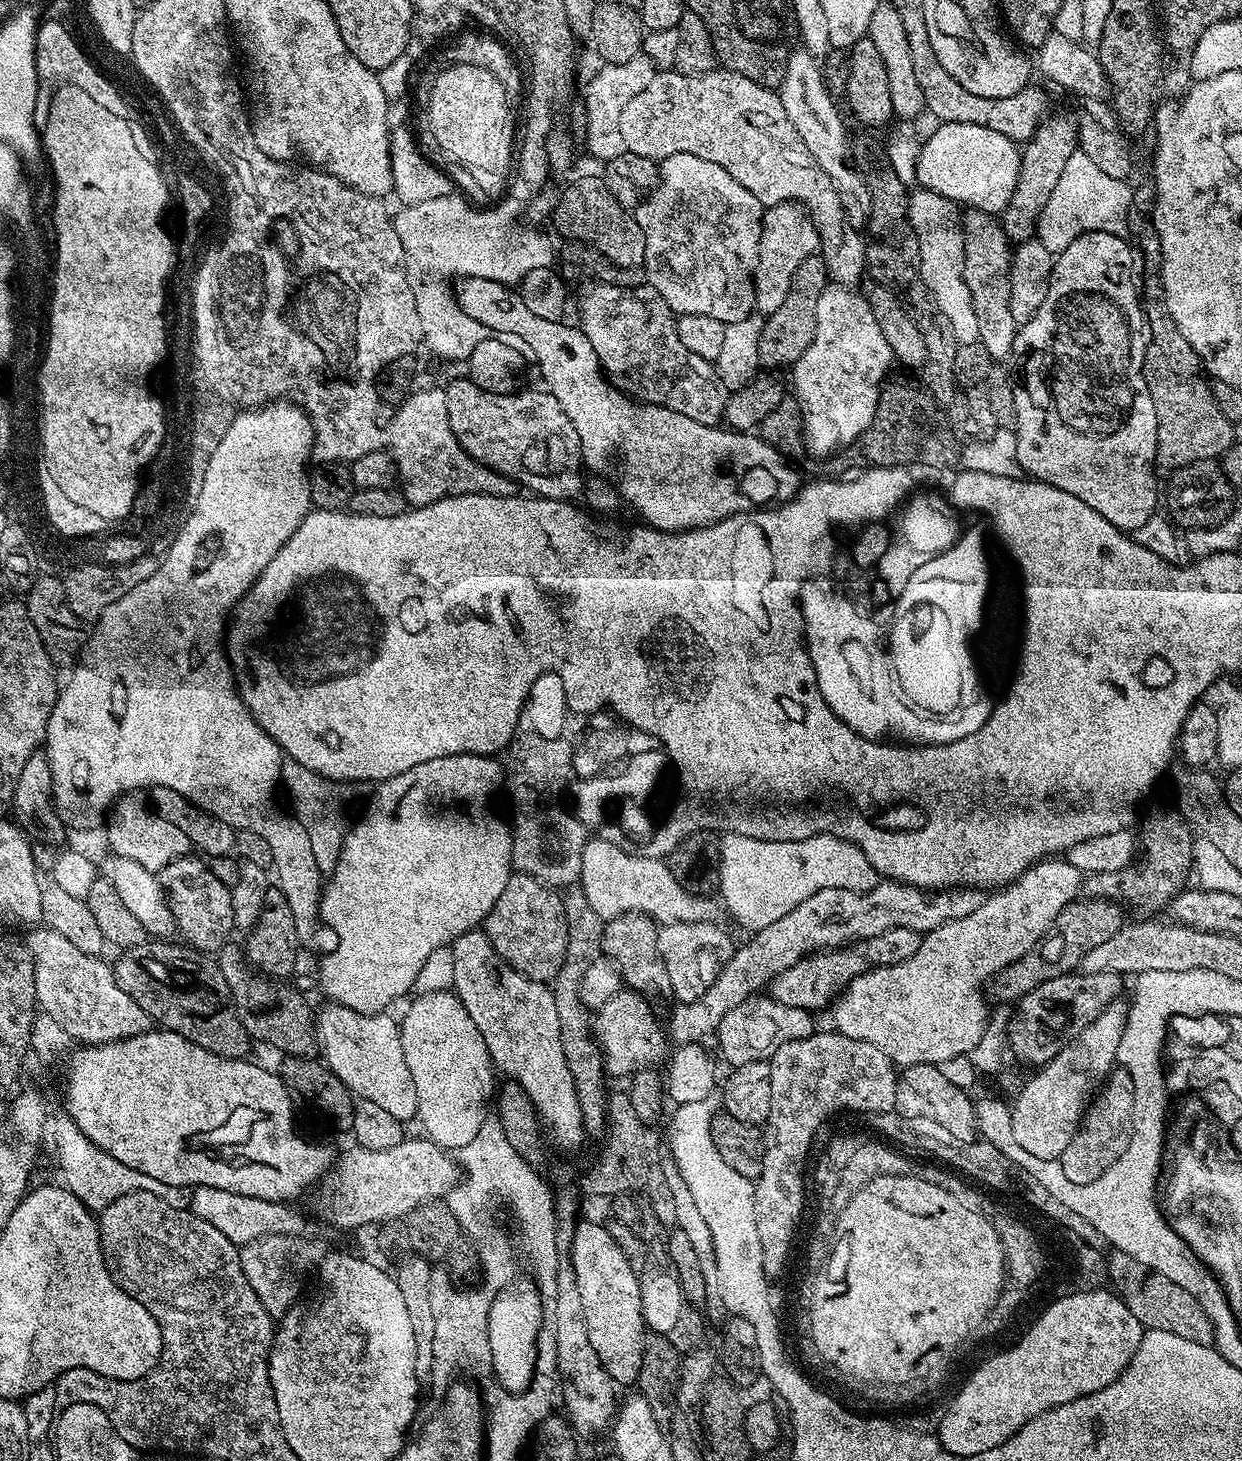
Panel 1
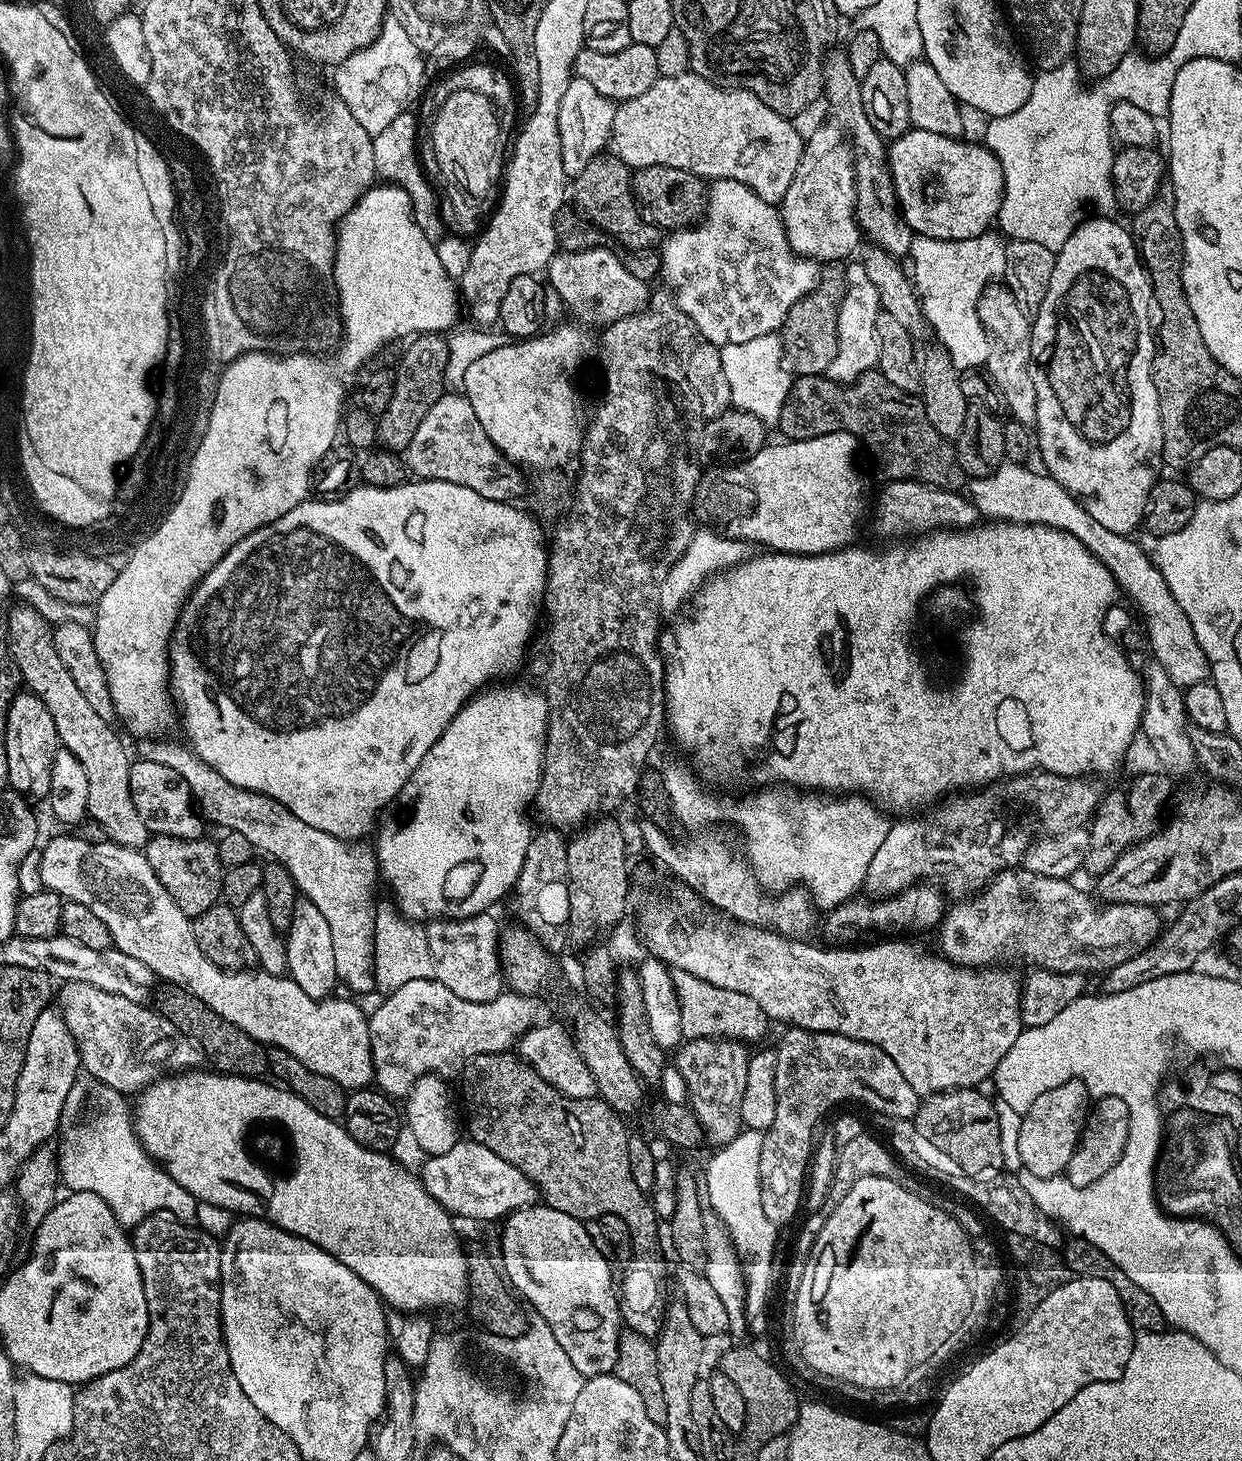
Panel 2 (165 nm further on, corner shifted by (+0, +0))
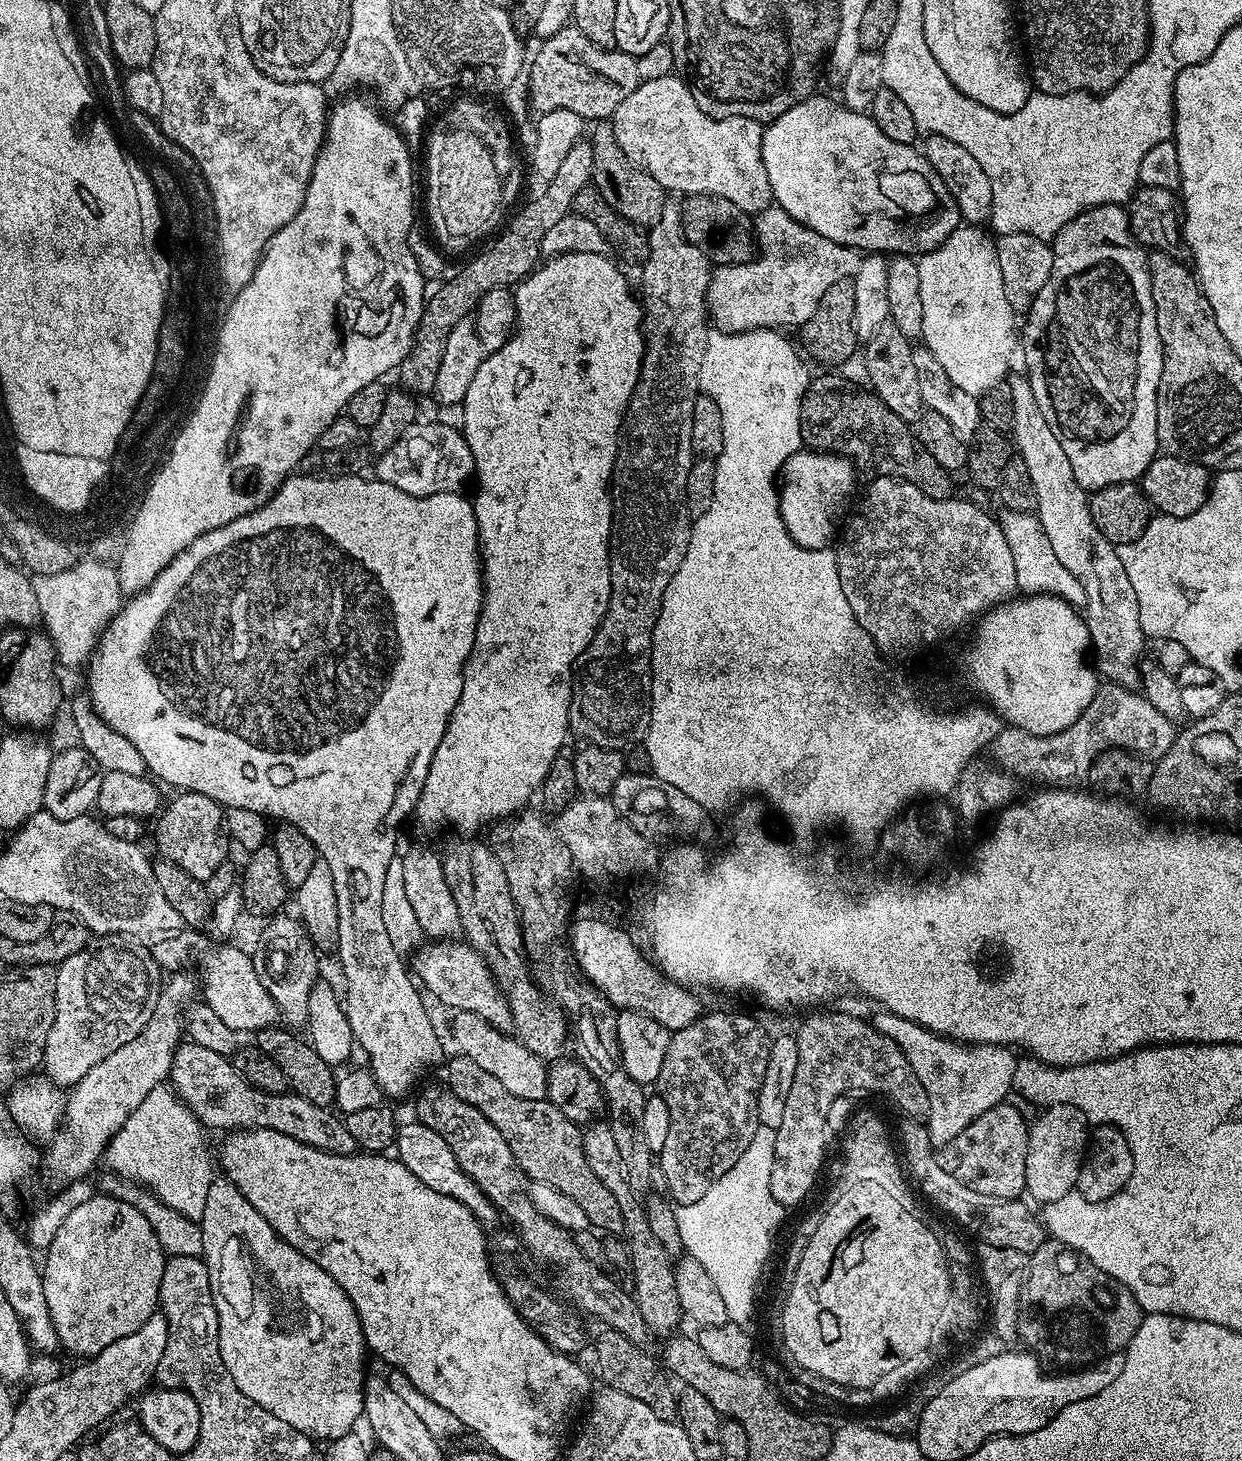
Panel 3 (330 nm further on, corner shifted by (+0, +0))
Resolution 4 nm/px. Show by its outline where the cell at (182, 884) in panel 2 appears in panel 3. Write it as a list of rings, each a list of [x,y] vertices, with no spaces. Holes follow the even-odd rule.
[[[181,791],[172,801],[165,803],[155,817],[156,848],[165,860],[182,866],[186,874],[205,881],[226,863],[224,856],[228,852],[229,841],[226,839],[226,812],[214,798],[197,792]]]

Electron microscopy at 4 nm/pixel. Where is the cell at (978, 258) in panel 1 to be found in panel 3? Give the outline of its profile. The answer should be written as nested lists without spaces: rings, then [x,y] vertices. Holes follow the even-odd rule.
[[[1009,375],[1007,383],[1008,400],[1012,403],[1010,439],[1015,451],[1020,455],[1022,461],[1026,462],[1027,471],[1034,486],[1034,494],[1037,496],[1034,512],[1040,519],[1041,529],[1049,538],[1052,556],[1065,568],[1064,572],[1073,581],[1080,580],[1081,586],[1084,587],[1080,587],[1083,595],[1082,615],[1084,621],[1088,623],[1088,637],[1091,651],[1094,653],[1095,667],[1105,681],[1121,684],[1123,688],[1139,689],[1142,684],[1140,655],[1144,652],[1146,637],[1140,621],[1138,597],[1134,595],[1134,586],[1126,574],[1126,566],[1122,566],[1122,558],[1117,545],[1111,544],[1096,525],[1088,505],[1089,493],[1080,485],[1078,478],[1074,478],[1074,469],[1070,467],[1070,458],[1066,458],[1066,450],[1062,450],[1062,442],[1058,442],[1058,438],[1054,438],[1054,430],[1050,430],[1050,422],[1046,422],[1046,417],[1043,416],[1042,409],[1038,406],[1038,398],[1034,398],[1034,390],[1030,386],[1027,375]]]

